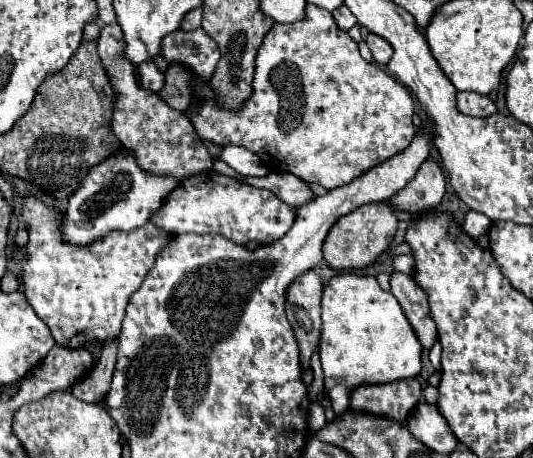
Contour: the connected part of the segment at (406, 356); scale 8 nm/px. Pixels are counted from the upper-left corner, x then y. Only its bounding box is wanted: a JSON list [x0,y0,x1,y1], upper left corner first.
[319,272,421,402]

